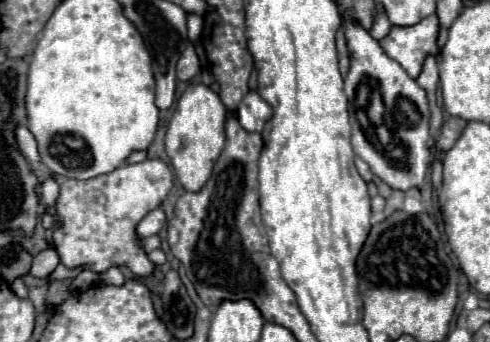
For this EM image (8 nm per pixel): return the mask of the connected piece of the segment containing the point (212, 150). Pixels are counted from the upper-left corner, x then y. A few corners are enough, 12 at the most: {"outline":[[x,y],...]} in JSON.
{"outline":[[205,84],[179,98],[165,150],[185,190],[211,176],[225,106]]}

